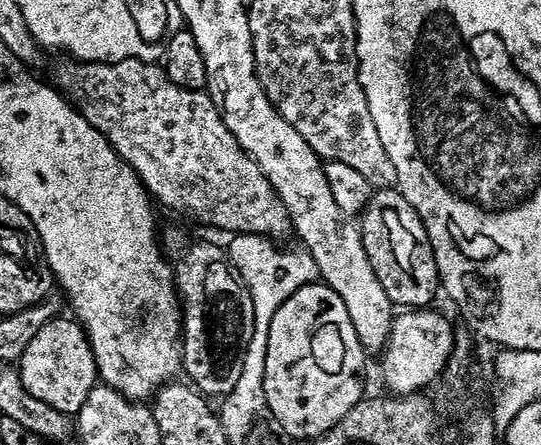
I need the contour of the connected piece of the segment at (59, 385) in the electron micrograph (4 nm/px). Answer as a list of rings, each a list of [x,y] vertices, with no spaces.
[[[73,318],[49,319],[22,353],[18,361],[18,372],[21,385],[30,397],[44,401],[54,409],[66,413],[69,417],[75,416],[78,409],[82,409],[82,401],[90,397],[90,389],[97,386],[96,362],[92,348],[87,338]]]

